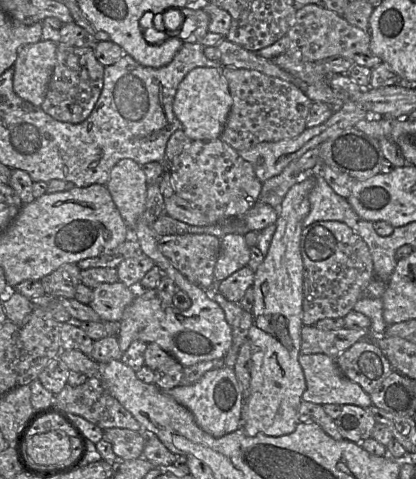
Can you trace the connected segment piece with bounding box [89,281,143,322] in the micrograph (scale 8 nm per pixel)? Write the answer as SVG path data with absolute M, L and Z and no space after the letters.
M122 282L103 283L93 288L93 297L89 306L103 321L120 321L124 309L133 301L139 291L138 286L134 292Z

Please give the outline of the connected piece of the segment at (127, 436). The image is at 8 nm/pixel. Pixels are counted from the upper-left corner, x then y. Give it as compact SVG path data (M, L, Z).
M109 428L103 430L103 438L111 443L119 461L133 460L142 456L145 440L137 431Z

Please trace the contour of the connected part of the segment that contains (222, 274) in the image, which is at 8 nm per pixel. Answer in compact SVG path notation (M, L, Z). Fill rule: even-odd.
M228 234L222 237L219 256L214 268L215 281L221 282L236 271L247 266L250 259L250 247L244 236Z

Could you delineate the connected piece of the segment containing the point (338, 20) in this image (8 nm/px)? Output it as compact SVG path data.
M309 4L299 9L287 33L289 48L287 53L297 60L315 62L329 57L344 57L354 64L375 69L383 61L370 50L370 30L365 32L352 26L337 13L326 7Z

